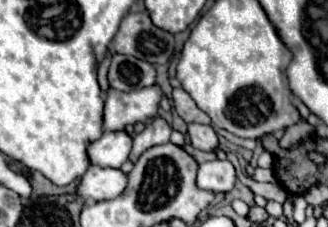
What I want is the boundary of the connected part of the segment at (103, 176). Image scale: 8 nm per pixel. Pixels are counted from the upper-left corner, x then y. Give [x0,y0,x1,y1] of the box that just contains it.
[76,167,126,201]

